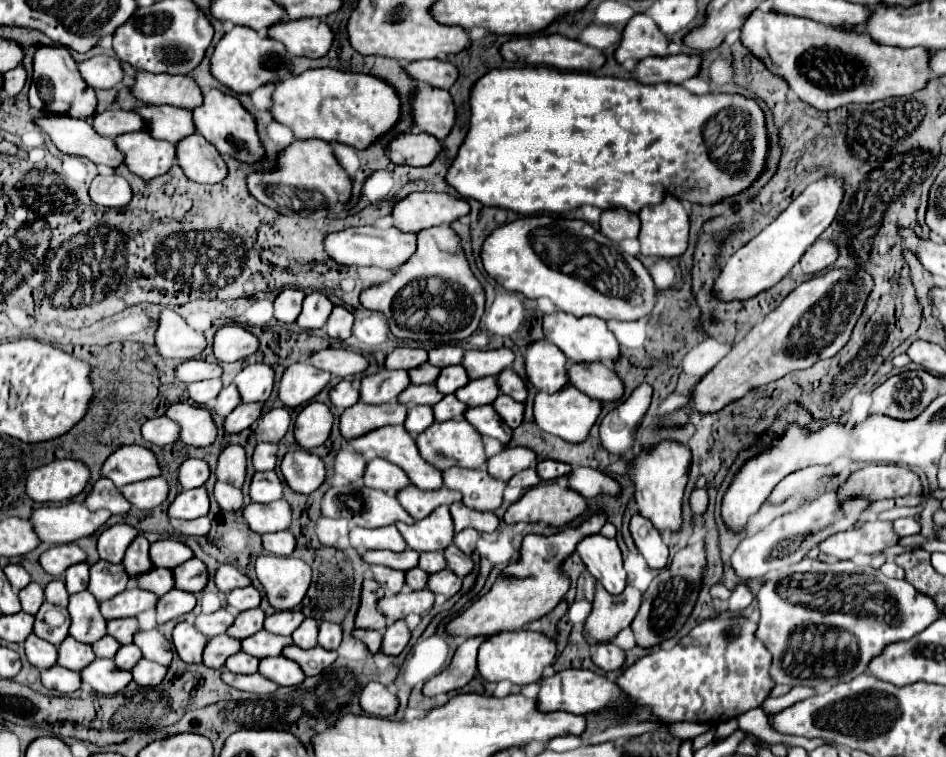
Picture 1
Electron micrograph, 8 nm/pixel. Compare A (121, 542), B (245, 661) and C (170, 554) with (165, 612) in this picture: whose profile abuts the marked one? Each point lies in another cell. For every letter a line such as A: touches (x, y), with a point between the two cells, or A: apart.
A: apart
B: apart
C: apart

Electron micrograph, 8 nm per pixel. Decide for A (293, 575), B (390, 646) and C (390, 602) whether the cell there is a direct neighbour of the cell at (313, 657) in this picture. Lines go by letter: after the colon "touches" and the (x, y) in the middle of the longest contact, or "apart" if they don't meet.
A: apart
B: apart
C: apart

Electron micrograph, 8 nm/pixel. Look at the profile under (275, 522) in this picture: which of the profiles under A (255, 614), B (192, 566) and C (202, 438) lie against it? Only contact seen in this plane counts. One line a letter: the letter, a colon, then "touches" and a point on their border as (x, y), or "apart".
A: apart
B: apart
C: apart

